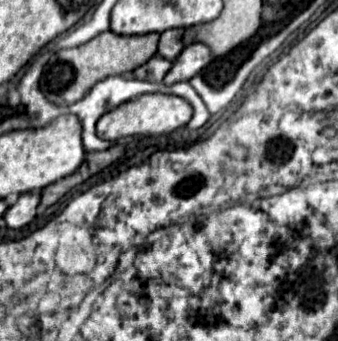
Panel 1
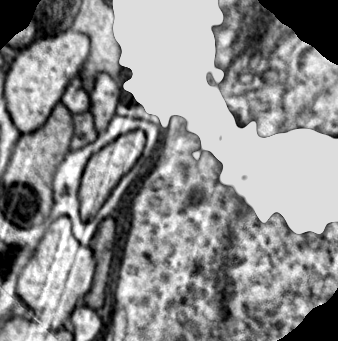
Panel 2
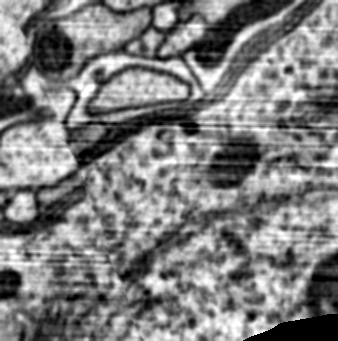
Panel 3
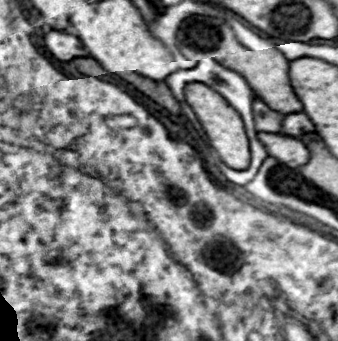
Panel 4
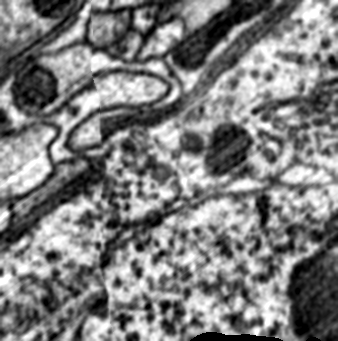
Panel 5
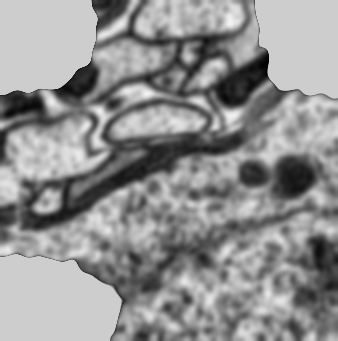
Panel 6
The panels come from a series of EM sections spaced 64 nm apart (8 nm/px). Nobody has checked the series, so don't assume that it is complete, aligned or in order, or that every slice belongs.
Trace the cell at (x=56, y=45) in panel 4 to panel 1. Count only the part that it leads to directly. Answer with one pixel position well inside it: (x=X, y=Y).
(x=24, y=213)

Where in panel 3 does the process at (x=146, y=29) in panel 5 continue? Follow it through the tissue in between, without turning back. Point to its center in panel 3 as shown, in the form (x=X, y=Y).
(x=165, y=17)

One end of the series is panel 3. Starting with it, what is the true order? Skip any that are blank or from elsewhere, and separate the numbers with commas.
3, 2, 5, 6, 4, 1

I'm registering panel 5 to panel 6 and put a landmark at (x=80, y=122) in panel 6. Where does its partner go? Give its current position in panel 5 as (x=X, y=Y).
(x=43, y=132)

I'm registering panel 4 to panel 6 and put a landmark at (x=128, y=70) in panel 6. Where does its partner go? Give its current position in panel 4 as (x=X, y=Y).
(x=255, y=74)

